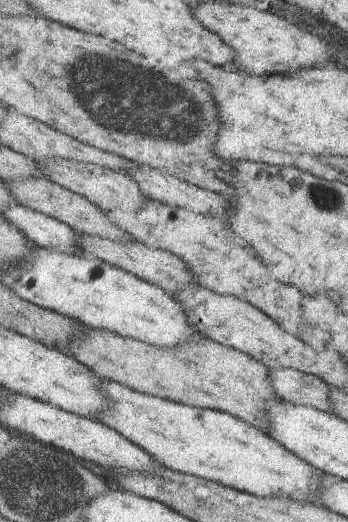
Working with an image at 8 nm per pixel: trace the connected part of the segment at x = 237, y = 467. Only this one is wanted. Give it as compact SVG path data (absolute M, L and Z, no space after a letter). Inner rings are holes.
M105 380L102 388L110 400L110 408L102 412L97 420L150 452L150 456L154 456L166 468L213 480L256 496L286 496L288 500L298 500L300 504L319 503L318 490L324 472L292 454L261 428L224 411L194 408L192 405L134 390L119 382Z

